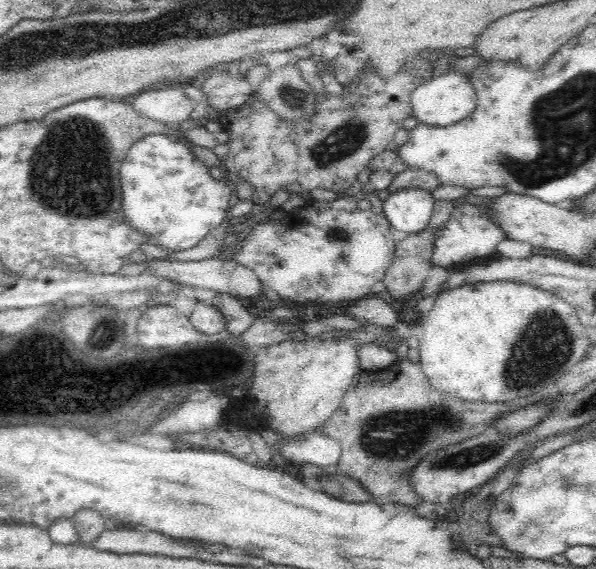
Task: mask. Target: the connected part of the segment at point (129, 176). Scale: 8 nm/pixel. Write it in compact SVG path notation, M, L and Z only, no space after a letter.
M149 134L134 142L134 154L130 152L120 168L122 176L122 214L123 220L138 232L148 235L150 245L161 247L169 252L188 250L198 245L210 230L220 226L234 202L234 188L229 182L214 179L206 166L196 158L183 138L174 138L166 134Z

